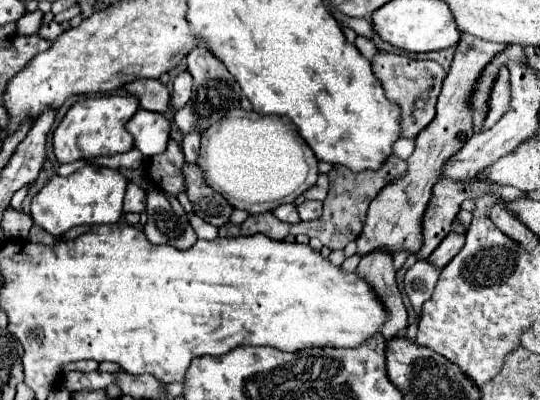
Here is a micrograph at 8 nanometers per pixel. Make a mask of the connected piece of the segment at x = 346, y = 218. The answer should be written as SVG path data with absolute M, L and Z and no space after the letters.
M391 157L379 171L365 171L365 173L351 173L347 167L337 165L333 167L327 177L329 177L329 193L327 199L323 201L323 215L315 221L299 221L295 225L291 225L291 233L299 235L305 233L311 237L311 233L315 237L321 239L321 243L325 247L329 247L331 251L335 249L343 249L349 241L357 239L357 235L363 229L365 223L365 215L367 215L367 207L369 203L375 199L375 195L387 185L390 181L403 176L407 171L407 163L399 157Z

